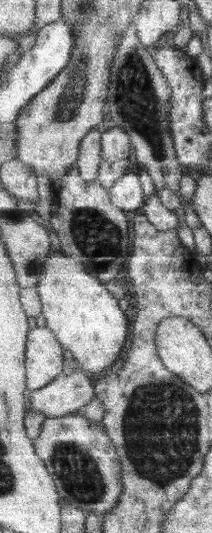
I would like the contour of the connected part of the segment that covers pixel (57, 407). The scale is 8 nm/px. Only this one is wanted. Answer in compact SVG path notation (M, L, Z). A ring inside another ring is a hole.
M76 370L69 375L62 373L50 385L29 393L31 409L45 413L48 418L64 417L82 412L96 395L95 386L86 371Z

